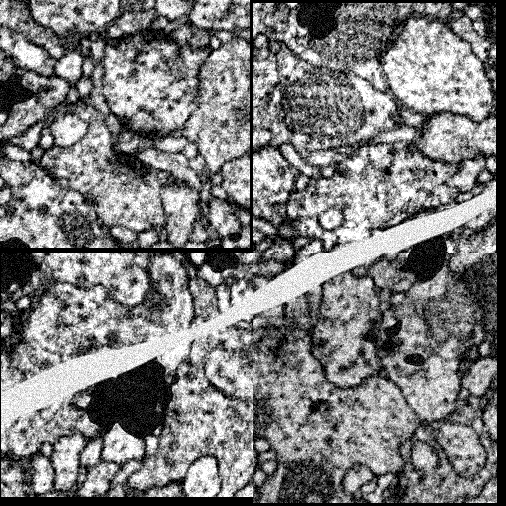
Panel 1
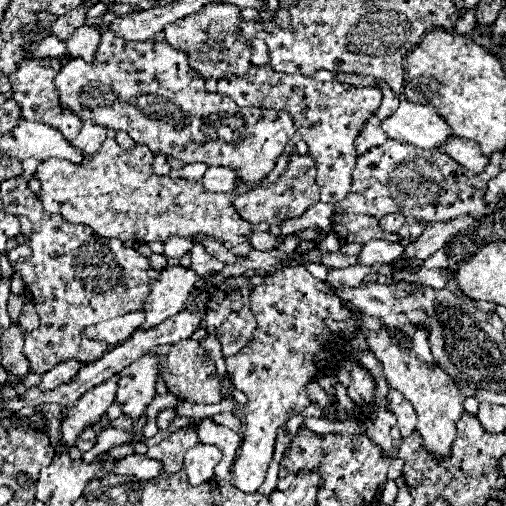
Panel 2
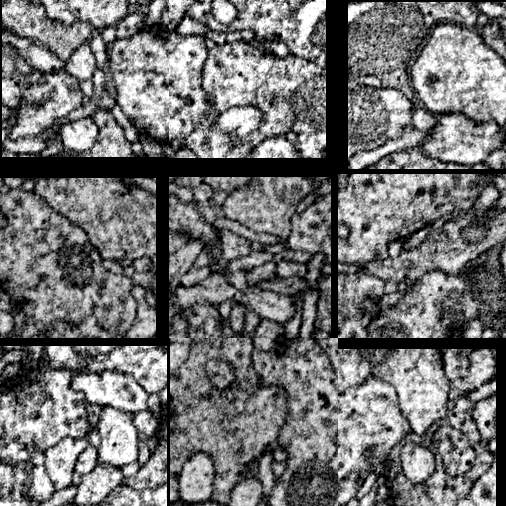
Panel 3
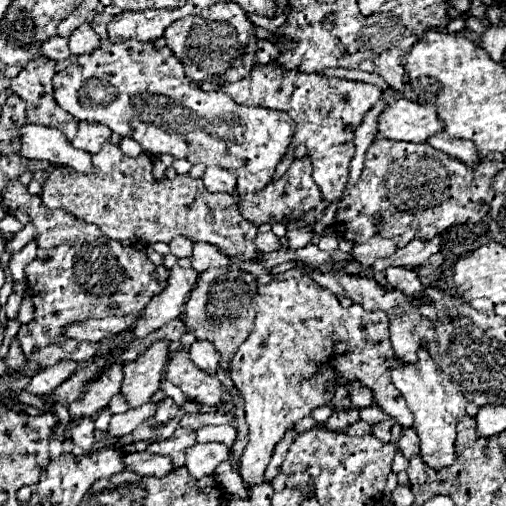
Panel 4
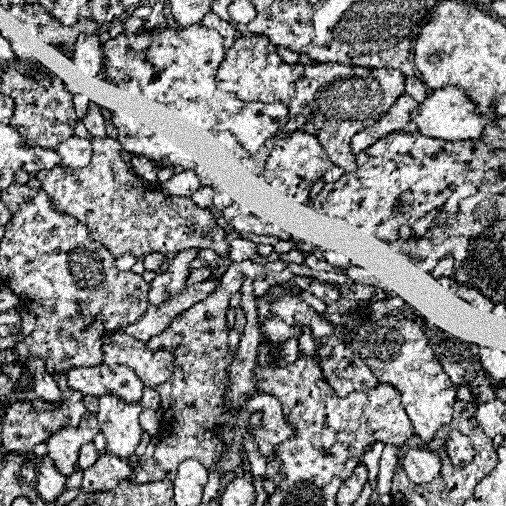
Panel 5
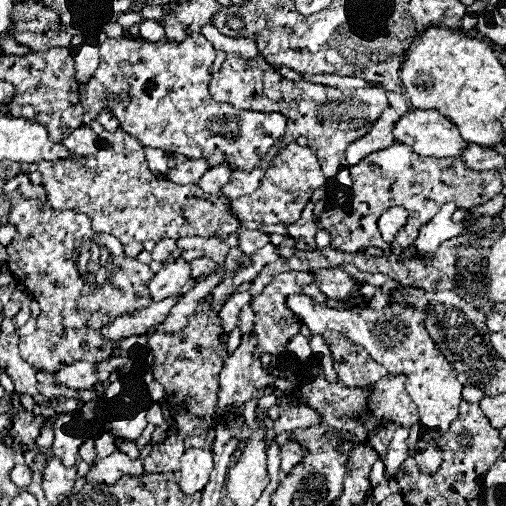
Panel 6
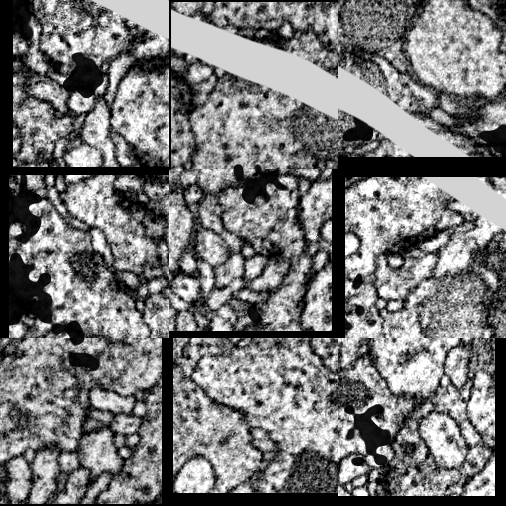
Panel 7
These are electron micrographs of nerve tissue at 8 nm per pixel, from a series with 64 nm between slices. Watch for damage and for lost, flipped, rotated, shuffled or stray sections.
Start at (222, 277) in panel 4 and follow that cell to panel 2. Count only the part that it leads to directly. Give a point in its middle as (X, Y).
(228, 317)

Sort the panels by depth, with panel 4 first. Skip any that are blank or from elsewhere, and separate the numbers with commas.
4, 2, 6, 5, 3, 1, 7

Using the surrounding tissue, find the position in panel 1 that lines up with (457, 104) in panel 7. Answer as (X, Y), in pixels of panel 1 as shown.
(437, 127)

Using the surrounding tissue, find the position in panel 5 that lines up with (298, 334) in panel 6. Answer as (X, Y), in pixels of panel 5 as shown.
(293, 342)

